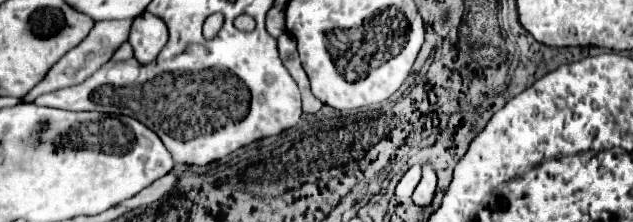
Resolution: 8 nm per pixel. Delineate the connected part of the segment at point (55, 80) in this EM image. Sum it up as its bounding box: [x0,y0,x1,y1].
[23,20,131,102]

